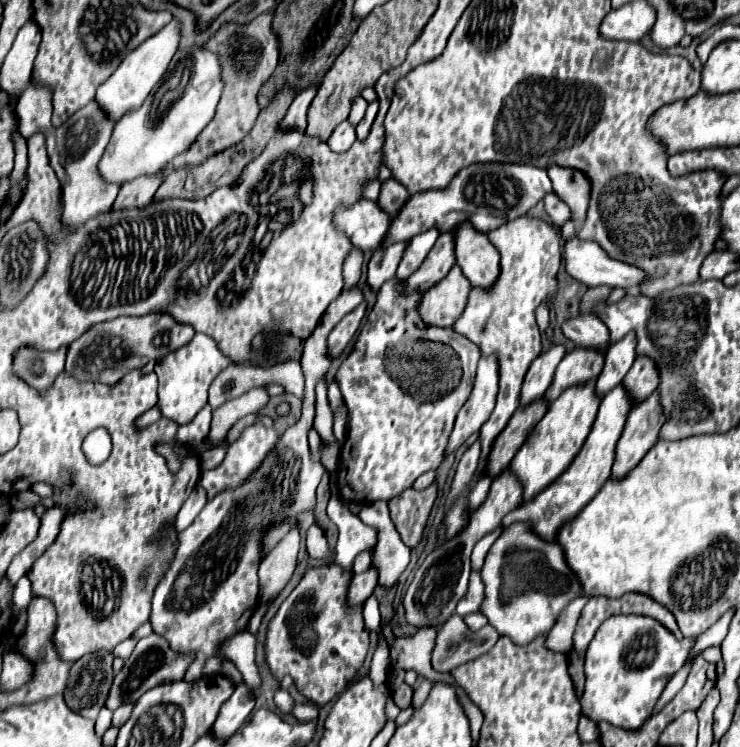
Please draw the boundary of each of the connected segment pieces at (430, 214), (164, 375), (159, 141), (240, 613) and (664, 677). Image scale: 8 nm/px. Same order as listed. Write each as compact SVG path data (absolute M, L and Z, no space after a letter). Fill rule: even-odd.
M470 164L462 168L446 188L442 190L426 190L410 196L400 212L392 218L390 228L380 244L386 248L394 242L402 242L416 232L424 232L428 228L438 228L440 232L452 232L458 224L470 220L476 230L488 232L498 228L500 224L514 220L516 216L526 214L532 206L536 206L544 192L550 192L550 178L544 168L528 166L528 164Z
M196 334L188 344L180 346L178 350L162 356L156 362L156 374L158 374L158 408L162 412L164 418L170 418L174 422L188 424L198 412L200 408L206 404L208 400L208 388L212 384L212 380L226 368L226 366L256 366L250 364L248 360L244 362L234 362L230 356L226 356L218 344L206 336L206 334Z
M200 46L176 52L164 78L150 92L146 102L136 112L128 112L128 116L114 126L110 144L98 164L102 180L126 184L138 176L160 174L176 156L188 152L196 136L212 120L220 92L222 82L216 54L202 50Z
M302 414L302 418L288 428L282 438L280 444L276 446L276 452L272 452L272 456L260 466L260 472L256 472L256 476L252 476L252 480L248 480L248 484L244 488L240 488L240 492L224 492L220 496L216 496L214 500L210 500L202 512L196 516L196 520L182 532L176 532L176 552L172 562L168 564L166 572L162 574L154 596L152 596L152 614L150 614L150 622L156 634L164 636L170 644L170 648L178 654L192 654L192 662L184 674L186 682L198 680L204 674L204 664L208 658L216 656L222 660L220 672L232 680L234 684L238 684L242 680L238 668L234 662L230 662L224 654L222 654L222 644L228 642L234 634L248 630L250 624L250 616L254 614L256 606L258 606L258 564L256 560L260 560L260 552L256 552L256 540L260 540L260 536L256 536L256 532L260 532L260 528L272 522L278 522L280 516L298 516L302 510L310 510L316 504L316 486L320 484L322 476L328 472L320 460L312 458L310 446L308 446L308 428L312 426L312 414Z
M642 614L610 616L596 630L584 660L586 688L582 712L594 722L610 722L620 728L638 728L654 710L668 680L680 670L696 644L694 638L678 640L658 620Z

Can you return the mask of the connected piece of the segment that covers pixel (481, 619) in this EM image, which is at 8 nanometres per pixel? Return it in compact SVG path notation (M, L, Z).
M482 612L468 614L468 616L464 618L464 622L466 622L466 626L468 626L470 630L480 630L482 626L486 626L486 624L488 624L488 620L486 620L486 616L484 616Z

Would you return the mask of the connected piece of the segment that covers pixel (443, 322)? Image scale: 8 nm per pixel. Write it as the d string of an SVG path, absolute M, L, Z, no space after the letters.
M454 266L446 278L442 278L436 286L422 294L418 304L418 314L428 326L450 328L466 306L466 298L470 292L468 278L462 274L458 266Z

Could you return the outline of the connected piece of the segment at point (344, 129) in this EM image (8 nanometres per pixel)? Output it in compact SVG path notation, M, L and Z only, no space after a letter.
M342 122L342 124L338 124L336 128L334 128L334 132L332 132L332 136L328 138L328 146L330 146L330 150L334 150L334 152L344 152L344 150L348 150L350 148L350 144L356 140L356 130L354 130L354 126L350 124L350 122Z

